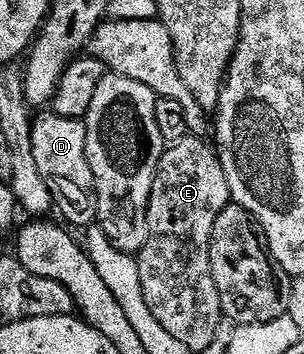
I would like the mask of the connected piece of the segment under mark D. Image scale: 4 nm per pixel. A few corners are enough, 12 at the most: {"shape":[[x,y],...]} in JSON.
{"shape":[[85,121],[34,122],[36,168],[67,182],[80,213],[97,211]]}

